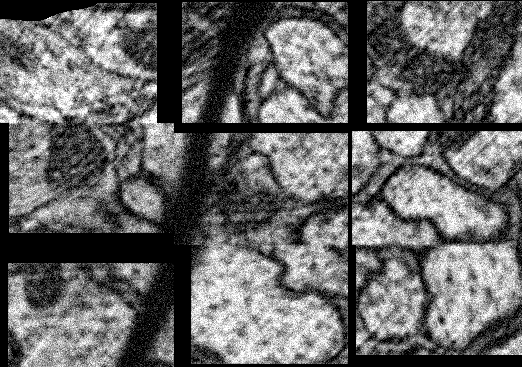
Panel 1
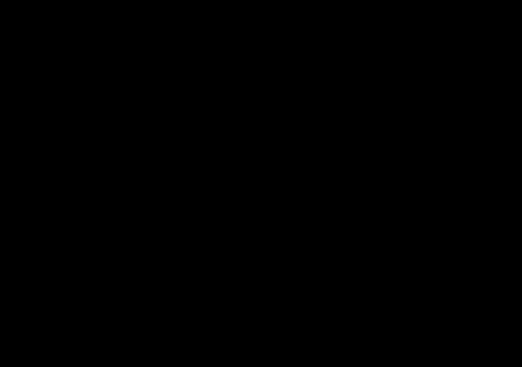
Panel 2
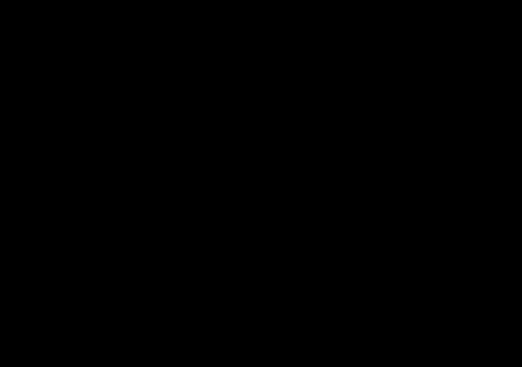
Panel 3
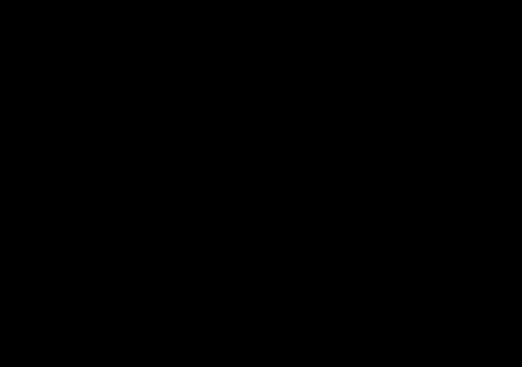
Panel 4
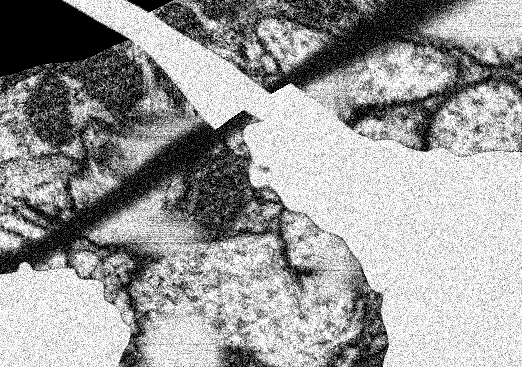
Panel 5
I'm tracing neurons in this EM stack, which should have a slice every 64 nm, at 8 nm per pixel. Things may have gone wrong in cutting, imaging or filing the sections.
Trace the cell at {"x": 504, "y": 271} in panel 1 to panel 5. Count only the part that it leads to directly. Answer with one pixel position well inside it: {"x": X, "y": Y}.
{"x": 472, "y": 139}

